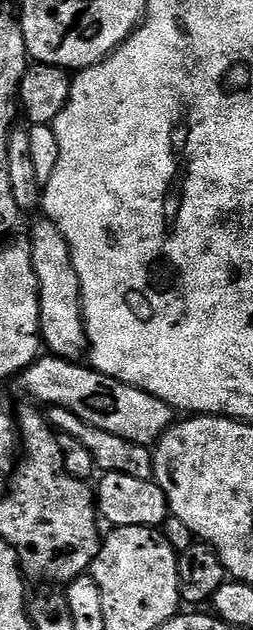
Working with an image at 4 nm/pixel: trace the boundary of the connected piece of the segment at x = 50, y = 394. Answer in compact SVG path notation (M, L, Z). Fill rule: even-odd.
M54 355L40 356L23 370L23 389L33 400L40 401L35 402L40 406L65 407L65 411L73 411L77 419L93 427L101 427L101 431L109 431L109 435L121 435L121 439L129 439L129 443L154 446L164 431L175 424L176 410L161 399L129 383L121 383L109 375L99 373L86 364L79 364L83 363Z

